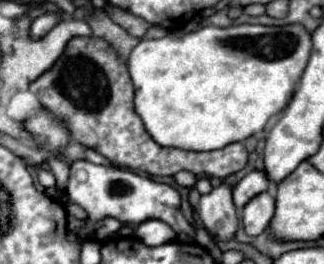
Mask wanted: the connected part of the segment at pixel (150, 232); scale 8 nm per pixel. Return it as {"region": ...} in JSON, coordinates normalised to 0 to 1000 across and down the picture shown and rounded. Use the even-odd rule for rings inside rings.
{"region":[[[448,833],[417,871],[417,894],[448,932],[497,932],[497,924],[534,917],[546,902],[540,879],[534,879],[534,864],[522,864],[522,848],[509,848],[503,833]]]}

